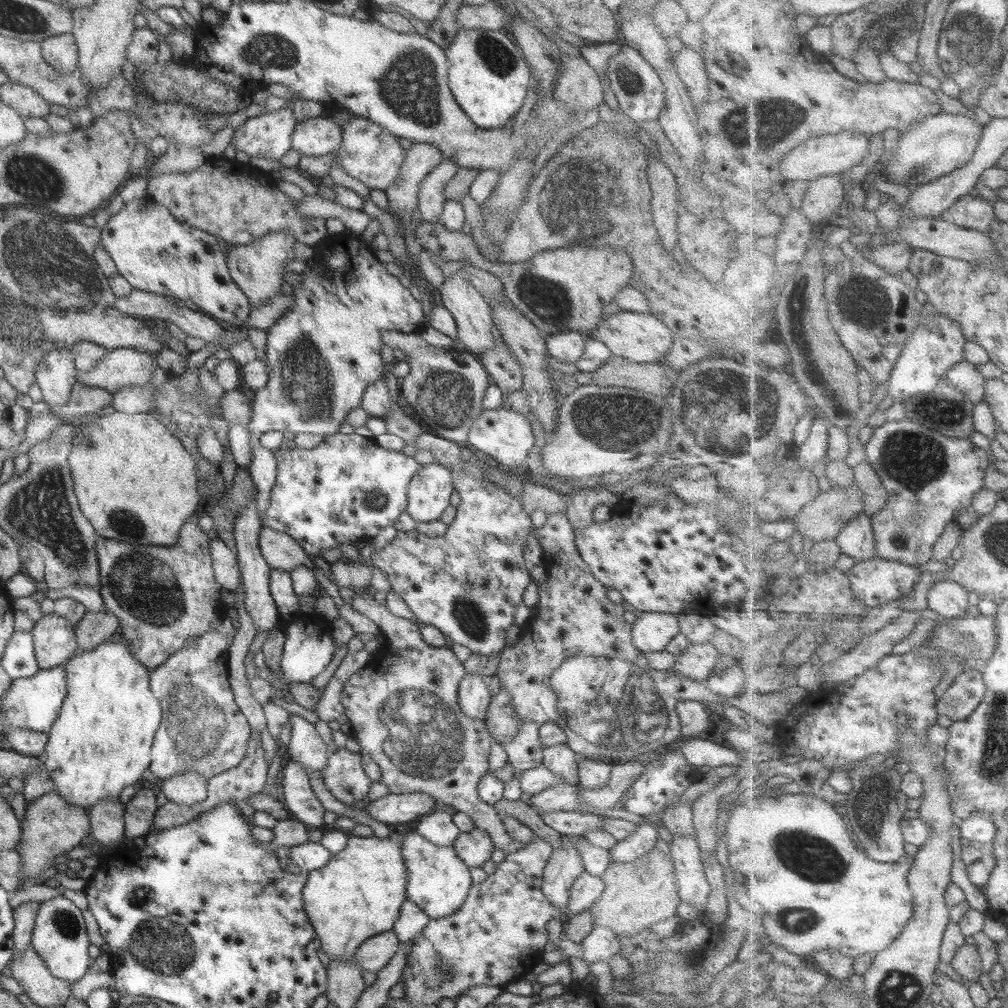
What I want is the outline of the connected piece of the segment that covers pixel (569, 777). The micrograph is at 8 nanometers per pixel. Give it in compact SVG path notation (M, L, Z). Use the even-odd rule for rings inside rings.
M566 744L540 748L543 754L543 765L561 779L564 784L579 784L579 757Z

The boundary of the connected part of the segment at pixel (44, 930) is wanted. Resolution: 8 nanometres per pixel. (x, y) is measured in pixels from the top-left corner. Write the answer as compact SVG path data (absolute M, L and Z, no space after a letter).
M63 895L41 902L31 934L31 945L56 978L78 982L91 966L90 939L84 917L74 902Z

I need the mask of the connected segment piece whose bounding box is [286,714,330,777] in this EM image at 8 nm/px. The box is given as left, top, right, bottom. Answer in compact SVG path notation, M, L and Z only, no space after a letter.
M290 714L290 723L292 738L286 747L290 756L288 759L299 762L307 772L319 772L322 777L321 772L330 753L328 745L315 730L315 724L310 724L303 717Z

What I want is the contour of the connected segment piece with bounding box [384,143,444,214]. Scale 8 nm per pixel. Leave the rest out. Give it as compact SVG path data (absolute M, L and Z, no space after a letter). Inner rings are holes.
M414 143L410 150L406 150L406 159L400 167L400 177L388 191L384 191L389 200L389 213L411 213L416 208L422 180L443 160L442 152L432 144Z

